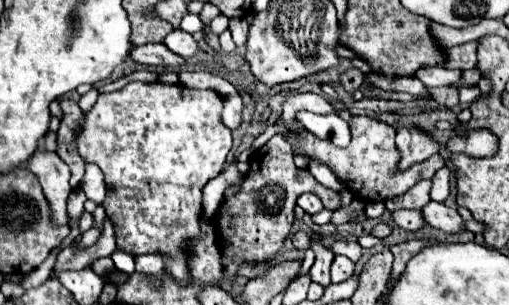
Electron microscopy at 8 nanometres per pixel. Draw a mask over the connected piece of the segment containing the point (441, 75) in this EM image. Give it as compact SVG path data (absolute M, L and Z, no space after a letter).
M424 68L418 70L416 76L430 88L434 86L454 86L460 82L462 72L460 70L448 70L448 68Z

